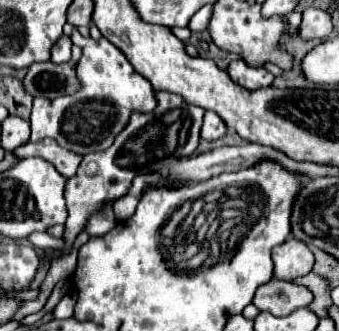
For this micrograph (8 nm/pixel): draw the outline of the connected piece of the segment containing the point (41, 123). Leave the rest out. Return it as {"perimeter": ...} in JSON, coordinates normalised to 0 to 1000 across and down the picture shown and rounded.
{"perimeter":[[[230,82],[212,100],[212,130],[224,130],[242,148],[242,178],[230,184],[230,239],[242,251],[236,275],[195,293],[165,299],[130,299],[106,293],[88,378],[94,378],[94,420],[159,420],[189,450],[212,450],[218,462],[277,462],[295,450],[319,450],[354,390],[378,372],[378,353],[389,335],[413,329],[425,341],[448,335],[460,317],[454,263],[431,233],[401,221],[366,160],[342,148],[313,112],[295,124],[277,124],[271,112],[254,118],[236,106]]]}

